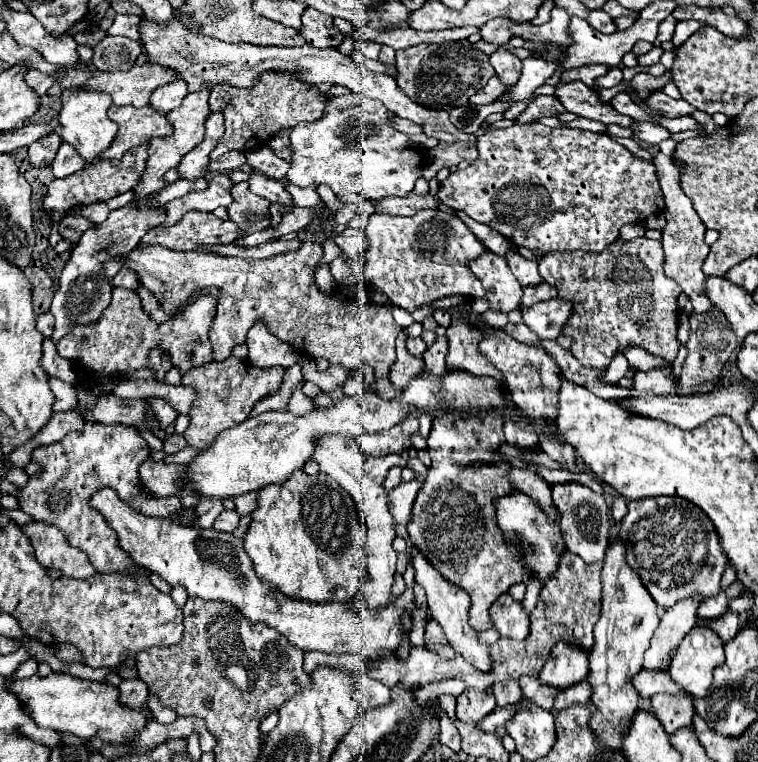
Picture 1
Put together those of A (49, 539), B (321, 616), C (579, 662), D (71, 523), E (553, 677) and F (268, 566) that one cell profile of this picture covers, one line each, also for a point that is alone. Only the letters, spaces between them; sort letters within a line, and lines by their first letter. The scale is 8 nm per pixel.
A
B
C E
D
F

